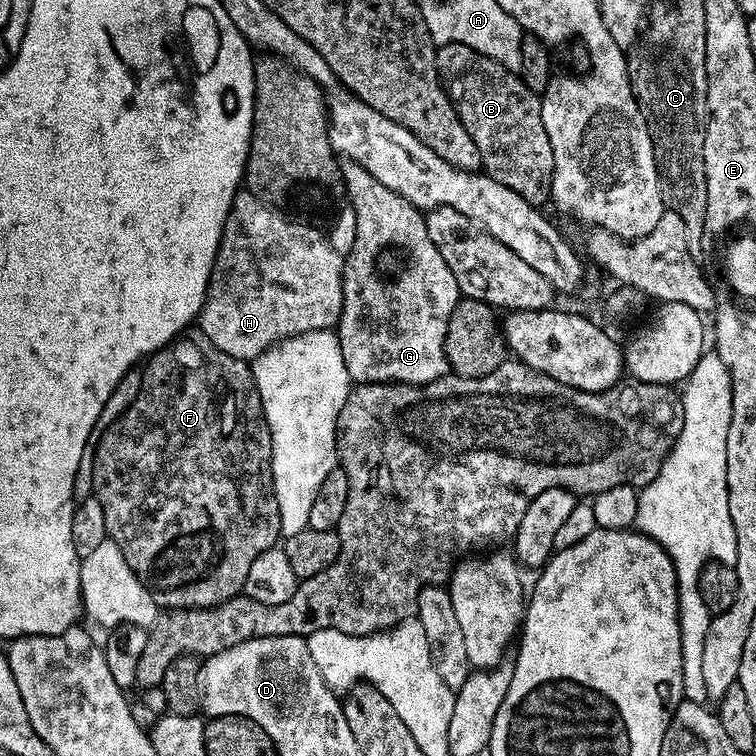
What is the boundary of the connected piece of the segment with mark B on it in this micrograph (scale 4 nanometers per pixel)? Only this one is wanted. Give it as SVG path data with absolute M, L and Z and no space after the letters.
M464 44L439 45L436 71L462 126L478 146L483 171L526 202L547 205L552 199L554 150L550 150L550 138L542 126L540 96L530 91L517 73Z

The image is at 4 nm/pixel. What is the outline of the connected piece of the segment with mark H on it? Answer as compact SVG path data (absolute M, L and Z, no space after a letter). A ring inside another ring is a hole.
M247 190L236 193L232 209L226 220L226 226L222 232L222 242L218 246L216 261L210 274L208 283L208 293L204 299L204 305L198 317L198 325L204 333L203 339L209 340L218 350L230 354L239 360L253 361L257 356L265 352L272 344L279 344L281 340L306 334L307 332L317 332L323 328L332 330L339 325L342 314L342 278L344 277L344 262L342 257L332 249L327 235L319 227L305 224L295 218L289 218L278 208L273 208L271 204L262 202L255 194Z

